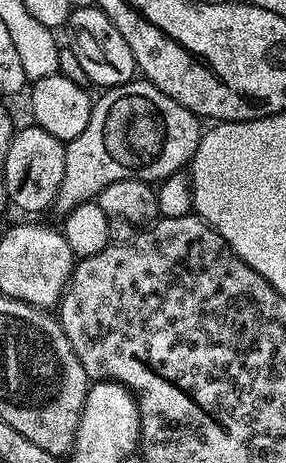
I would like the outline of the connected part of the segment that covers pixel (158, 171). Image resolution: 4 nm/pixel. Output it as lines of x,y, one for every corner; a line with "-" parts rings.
143,78
119,84
95,97
90,122
78,138
67,141
66,170
56,195
55,211
66,214
74,206
96,200
110,182
146,180
159,182
181,171
198,150
201,117
174,102

